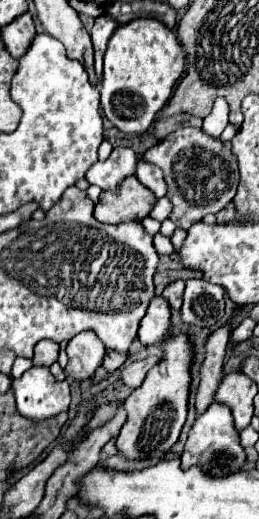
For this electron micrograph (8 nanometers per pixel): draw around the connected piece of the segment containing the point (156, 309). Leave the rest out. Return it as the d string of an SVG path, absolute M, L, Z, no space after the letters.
M155 296L149 306L147 314L139 322L137 338L141 344L159 344L169 336L169 326L171 326L171 308L167 306L167 300L163 296Z

